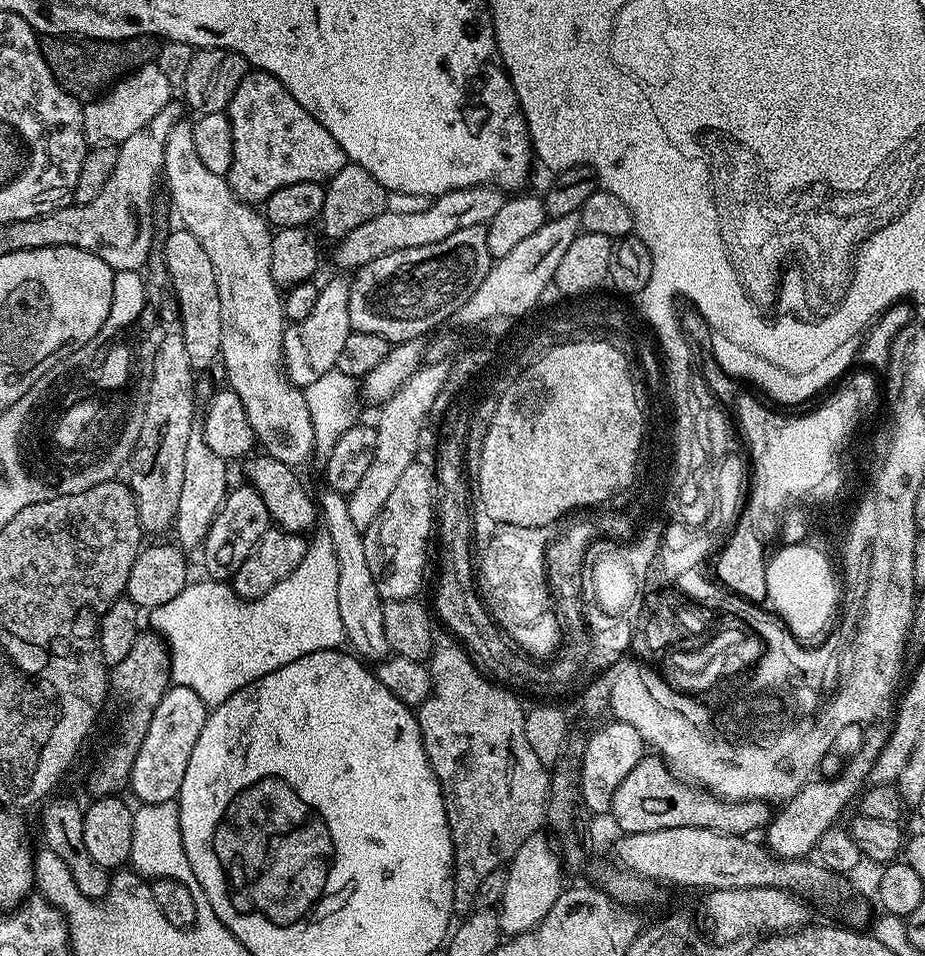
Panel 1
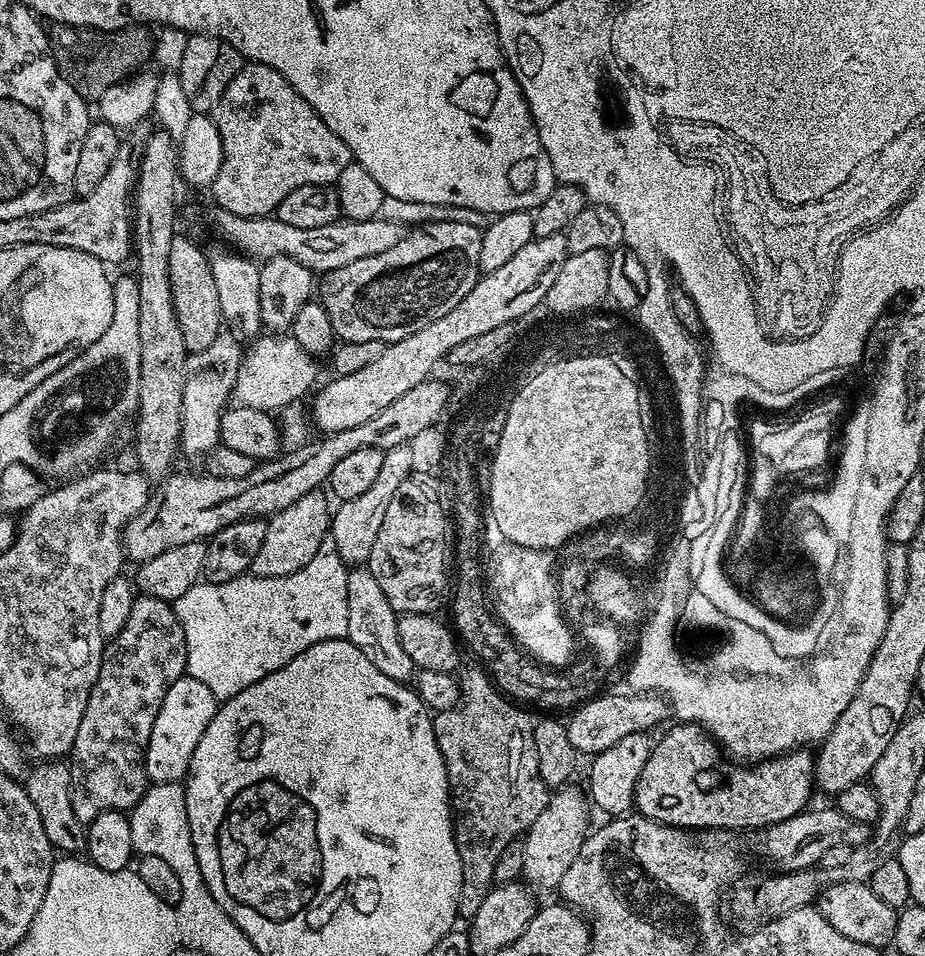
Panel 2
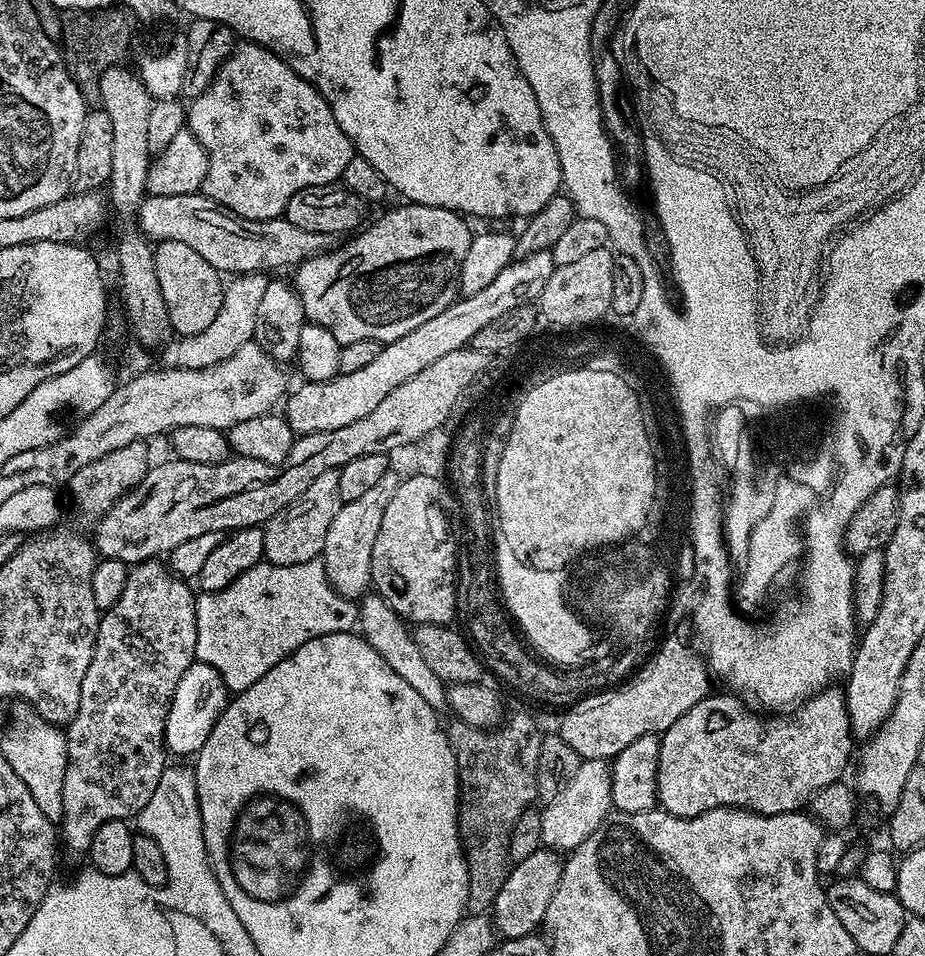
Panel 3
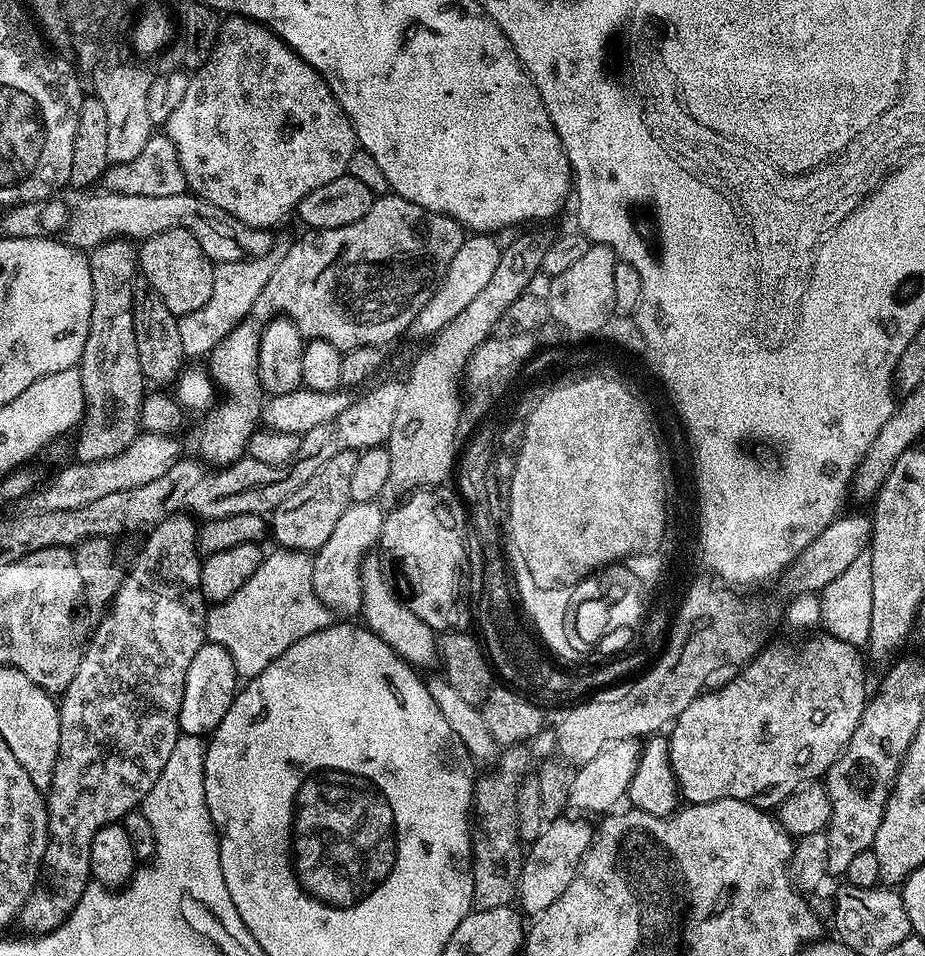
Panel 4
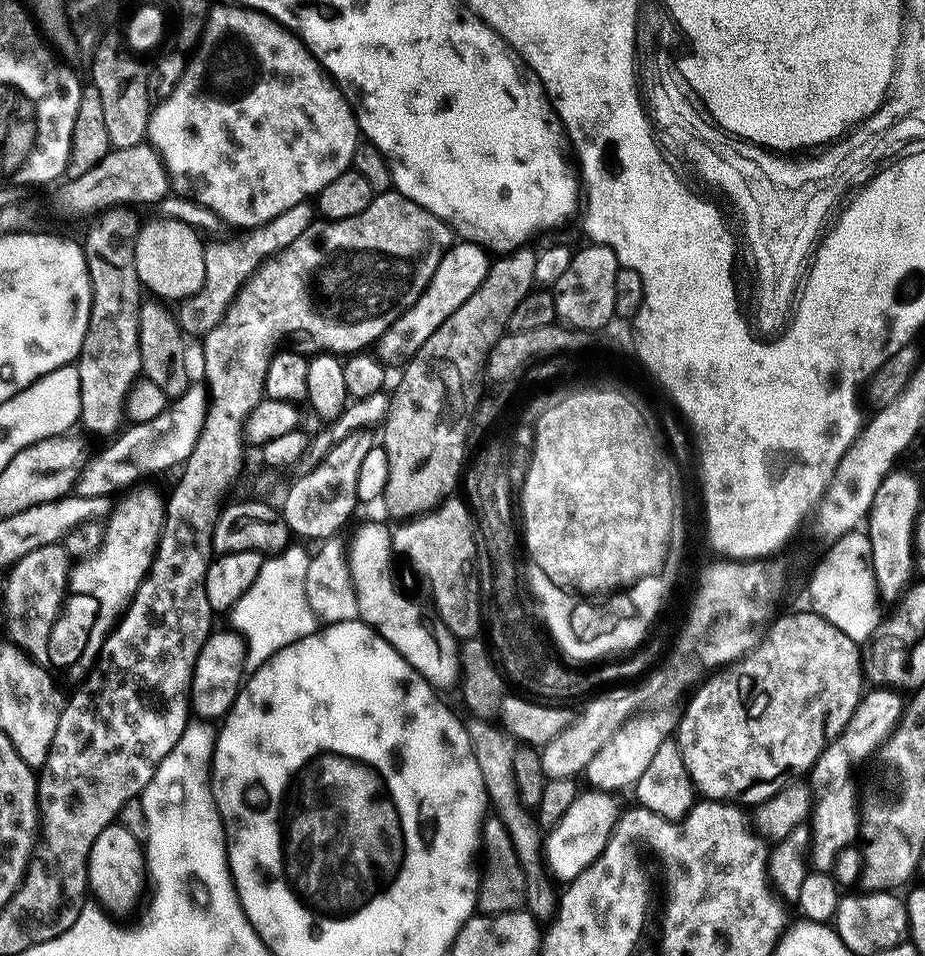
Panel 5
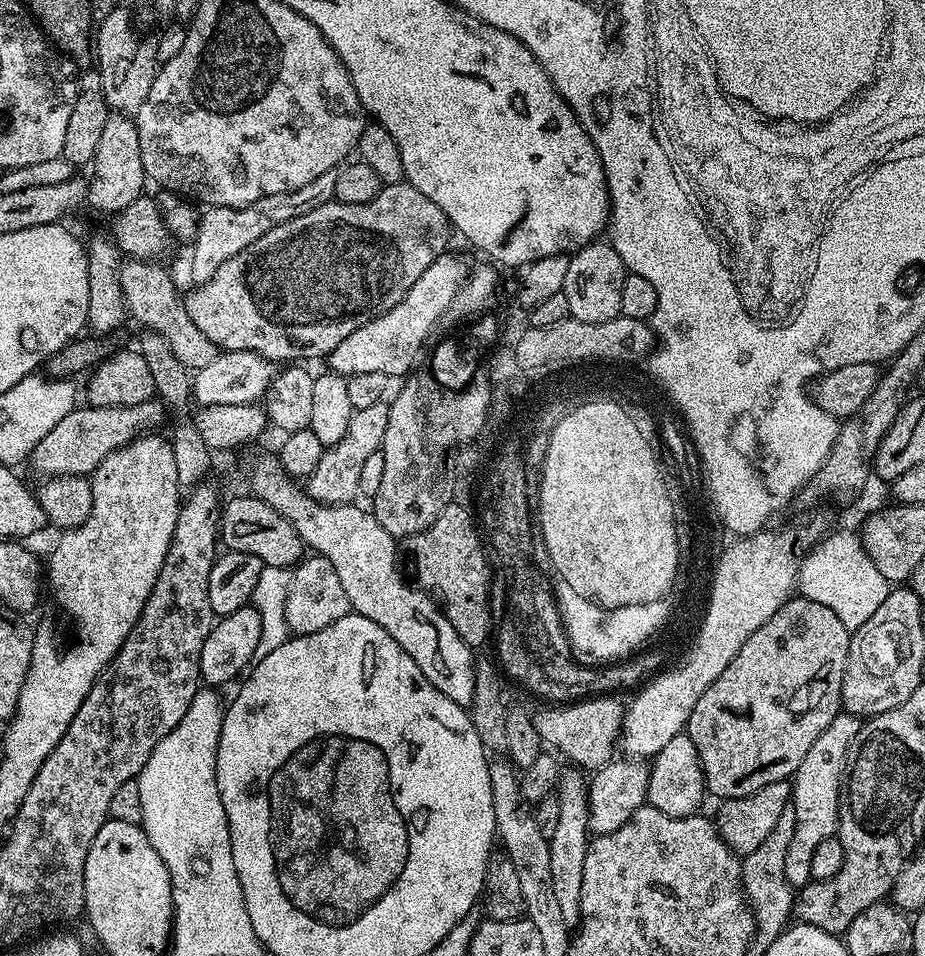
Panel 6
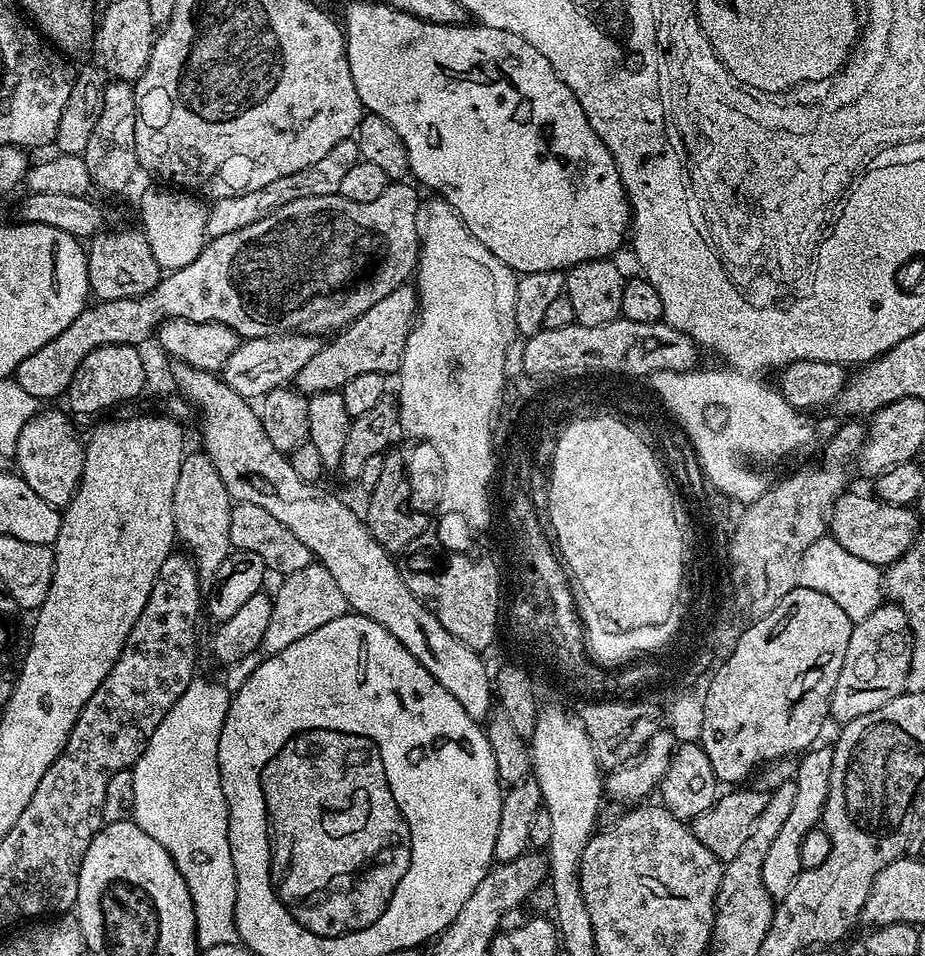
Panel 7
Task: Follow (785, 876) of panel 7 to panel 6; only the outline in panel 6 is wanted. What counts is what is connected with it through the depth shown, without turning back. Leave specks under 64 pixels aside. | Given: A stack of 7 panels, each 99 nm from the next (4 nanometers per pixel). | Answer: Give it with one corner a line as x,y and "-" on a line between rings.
841,711
814,738
814,746
806,750
806,758
798,766
795,776
791,777
792,799
790,812
794,817
794,834
790,838
790,850
786,850
786,882
790,882
793,890
799,890
813,879
812,863
814,850
824,840
833,839
837,835
836,823
840,813
840,797
842,795
842,777
850,760
850,745
856,739
858,731
857,717
850,712

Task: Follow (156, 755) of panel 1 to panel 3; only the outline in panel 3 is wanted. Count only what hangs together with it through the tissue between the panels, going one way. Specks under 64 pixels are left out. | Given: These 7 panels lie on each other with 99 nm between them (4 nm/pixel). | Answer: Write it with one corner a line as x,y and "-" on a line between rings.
199,662
192,663
182,674
172,695
172,705
168,707
164,731
165,749
171,755
173,752
176,758
195,757
196,753
202,750
206,738
210,738
210,730
214,730
229,699
229,690
224,685
224,680
218,674
218,670
214,670
214,666

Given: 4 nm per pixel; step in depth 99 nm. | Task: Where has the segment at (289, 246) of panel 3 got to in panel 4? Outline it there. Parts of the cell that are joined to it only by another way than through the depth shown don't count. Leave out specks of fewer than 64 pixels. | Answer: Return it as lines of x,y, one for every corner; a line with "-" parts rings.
109,191
101,192
102,194
88,193
83,193
84,196
80,197
70,210
58,202
37,205
34,217
28,222
28,232
16,232
16,235
20,239
37,239
58,236
64,231
62,238
69,247
91,250
109,241
111,236
145,240
168,229
182,228
199,242
205,257
216,264
239,261
243,257
242,250
254,249
256,253
262,254
268,248
270,234
267,229
254,229
247,225
236,227
232,217
224,214
220,208
189,192
160,197
124,195

